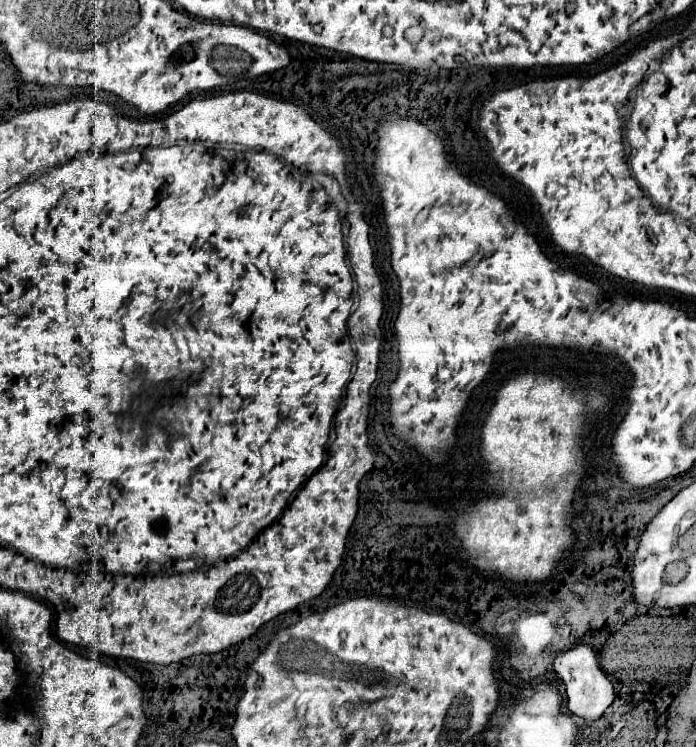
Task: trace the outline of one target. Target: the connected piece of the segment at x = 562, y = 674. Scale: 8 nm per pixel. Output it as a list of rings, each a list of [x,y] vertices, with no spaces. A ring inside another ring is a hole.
[[[575,646],[573,650],[567,650],[563,654],[559,654],[555,658],[555,672],[561,678],[561,682],[565,684],[565,692],[567,692],[567,708],[581,718],[589,718],[589,720],[599,720],[603,716],[603,712],[611,706],[611,702],[615,700],[615,690],[611,680],[607,678],[605,672],[601,672],[599,660],[595,656],[595,652],[589,646]]]

